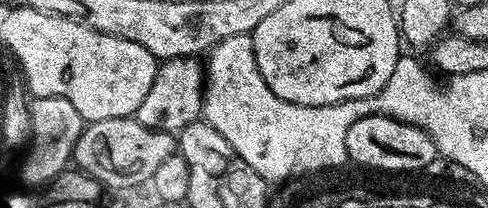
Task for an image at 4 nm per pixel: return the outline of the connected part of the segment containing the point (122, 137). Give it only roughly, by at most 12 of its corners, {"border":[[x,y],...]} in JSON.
{"border":[[132,116],[91,121],[74,164],[105,189],[147,185],[177,148]]}

